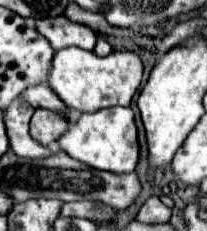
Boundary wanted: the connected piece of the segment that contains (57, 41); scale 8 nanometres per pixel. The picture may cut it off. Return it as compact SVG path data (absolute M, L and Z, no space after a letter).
M57 16L57 18L41 18L35 22L39 34L43 34L51 46L55 50L67 48L67 46L77 46L83 50L93 50L95 42L97 42L97 34L85 26L85 24L77 24L71 22L65 16Z

